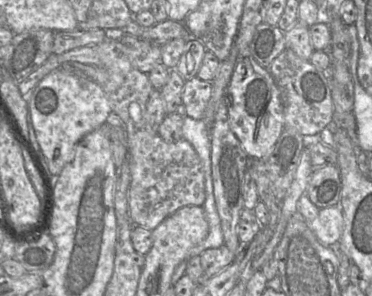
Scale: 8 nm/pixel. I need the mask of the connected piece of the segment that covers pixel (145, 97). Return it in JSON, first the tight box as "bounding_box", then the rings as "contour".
{"bounding_box":[96,38,206,231],"contour":[[[105,38],[96,45],[107,71],[107,81],[99,85],[109,100],[113,114],[122,120],[128,133],[131,172],[129,218],[134,226],[152,231],[178,209],[204,204],[206,194],[202,162],[193,146],[185,139],[167,143],[152,129],[147,120],[146,105],[154,88],[148,74],[131,64],[119,40]]]}

